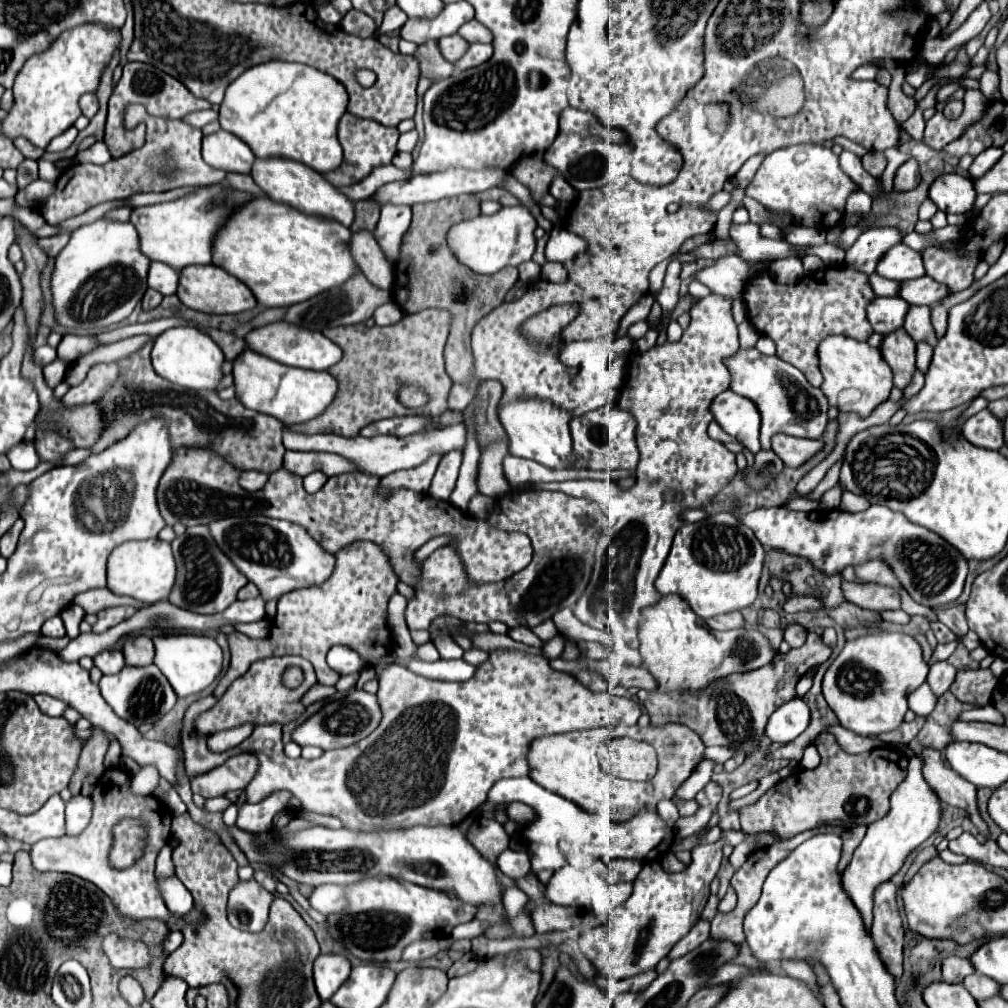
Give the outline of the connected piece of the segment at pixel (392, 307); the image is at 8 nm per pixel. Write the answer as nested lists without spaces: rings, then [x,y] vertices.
[[[391,301],[377,307],[373,313],[373,319],[377,325],[391,325],[391,323],[397,323],[401,317],[403,317],[403,311],[397,309],[397,305]]]

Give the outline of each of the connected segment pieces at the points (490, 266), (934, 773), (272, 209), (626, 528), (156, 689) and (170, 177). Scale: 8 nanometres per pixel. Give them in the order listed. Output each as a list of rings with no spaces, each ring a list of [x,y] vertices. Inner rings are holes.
[[[525,205],[515,207],[501,207],[495,215],[479,215],[471,221],[461,221],[459,225],[451,227],[449,233],[449,245],[455,257],[463,261],[471,271],[481,275],[493,275],[509,265],[517,267],[525,261],[529,261],[535,253],[535,237],[533,231],[537,227],[535,217]]]
[[[929,749],[929,751],[923,751],[921,757],[925,761],[925,767],[923,767],[925,779],[929,781],[931,787],[935,787],[935,793],[939,795],[939,799],[947,805],[965,809],[969,813],[969,819],[977,827],[977,831],[985,839],[989,839],[989,827],[983,821],[979,807],[977,807],[977,787],[965,781],[963,777],[959,777],[953,769],[945,767],[939,757],[939,751]]]
[[[257,197],[255,201],[251,201],[251,205],[239,209],[239,213],[231,217],[231,221],[227,221],[225,233],[219,233],[219,241],[215,241],[213,263],[227,269],[227,273],[235,275],[247,287],[251,287],[259,305],[291,307],[333,287],[341,287],[353,275],[361,273],[357,261],[351,255],[351,237],[351,231],[337,221],[303,213],[291,205],[275,203],[269,197]]]
[[[709,295],[709,297],[705,297],[705,299],[699,299],[699,303],[695,303],[695,305],[691,307],[691,323],[689,323],[689,327],[683,331],[683,337],[681,337],[679,341],[675,341],[675,343],[673,343],[673,341],[665,341],[663,345],[655,345],[655,347],[651,347],[649,351],[645,351],[645,353],[635,353],[635,355],[631,355],[631,357],[627,359],[627,381],[625,381],[625,385],[623,385],[623,389],[621,389],[621,395],[619,395],[619,399],[617,399],[617,404],[612,405],[619,405],[623,411],[629,411],[629,413],[635,417],[635,421],[637,421],[637,447],[639,447],[641,457],[639,457],[639,465],[637,465],[637,469],[635,469],[635,485],[633,485],[629,491],[623,489],[623,491],[617,495],[617,499],[613,499],[613,483],[611,483],[611,481],[581,481],[581,479],[577,479],[577,481],[561,481],[561,483],[559,483],[559,487],[561,487],[563,493],[573,495],[573,497],[589,497],[589,499],[595,499],[603,509],[613,509],[613,511],[617,513],[617,523],[613,525],[613,537],[605,537],[605,539],[599,541],[599,547],[597,547],[597,563],[595,563],[595,569],[593,569],[593,577],[591,577],[585,593],[581,595],[581,599],[577,601],[577,605],[573,607],[573,613],[577,615],[577,619],[581,619],[581,621],[587,623],[587,625],[595,625],[595,627],[607,629],[607,631],[611,633],[611,637],[615,639],[615,643],[625,643],[625,645],[637,649],[637,645],[639,645],[639,641],[637,641],[637,623],[641,621],[641,609],[647,607],[647,605],[653,605],[653,603],[657,603],[657,601],[661,599],[661,593],[655,589],[655,579],[659,577],[659,569],[663,567],[663,563],[665,563],[665,559],[667,559],[667,555],[669,555],[671,541],[673,541],[677,529],[679,529],[681,525],[685,525],[685,521],[683,521],[683,511],[687,511],[687,509],[703,509],[705,505],[709,505],[709,503],[715,499],[715,495],[717,495],[717,493],[735,477],[735,473],[737,473],[735,455],[733,455],[729,449],[725,449],[723,443],[719,443],[719,441],[715,441],[715,439],[711,439],[711,437],[707,435],[707,425],[713,421],[711,403],[713,403],[713,399],[715,399],[719,393],[723,393],[723,391],[727,391],[727,389],[731,387],[731,371],[727,369],[725,359],[733,357],[737,351],[739,351],[739,335],[737,335],[737,325],[735,325],[733,315],[731,315],[731,299],[723,299],[723,297],[719,297],[719,295]]]
[[[157,665],[125,667],[117,675],[103,675],[99,681],[99,687],[101,687],[103,699],[113,707],[113,711],[121,719],[133,723],[135,727],[145,725],[145,723],[149,723],[149,725],[157,723],[177,703],[177,695],[173,691],[173,687],[169,685],[169,681],[165,679],[165,675],[159,671]]]
[[[159,117],[147,119],[147,141],[141,149],[135,149],[119,159],[111,159],[105,165],[73,163],[57,179],[57,189],[41,203],[41,217],[49,225],[59,225],[65,219],[85,213],[87,209],[113,199],[127,199],[135,193],[169,191],[175,187],[213,185],[225,179],[225,171],[207,165],[201,159],[203,133],[185,121],[163,121]]]

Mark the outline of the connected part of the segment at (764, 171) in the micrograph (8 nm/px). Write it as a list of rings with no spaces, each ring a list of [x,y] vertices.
[[[807,143],[769,153],[749,183],[747,195],[775,213],[787,211],[795,225],[827,231],[841,221],[851,189],[857,189],[857,185],[839,169],[839,157],[827,147]]]

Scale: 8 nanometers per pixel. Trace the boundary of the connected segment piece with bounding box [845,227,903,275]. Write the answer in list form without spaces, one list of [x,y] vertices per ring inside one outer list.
[[[877,227],[865,231],[855,245],[847,251],[845,263],[855,265],[855,269],[863,269],[863,273],[871,275],[881,261],[881,257],[903,241],[903,233],[897,227]]]

